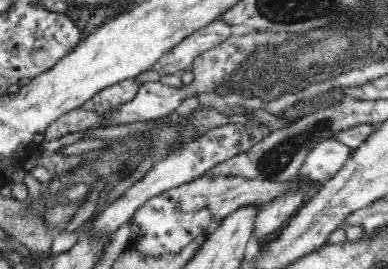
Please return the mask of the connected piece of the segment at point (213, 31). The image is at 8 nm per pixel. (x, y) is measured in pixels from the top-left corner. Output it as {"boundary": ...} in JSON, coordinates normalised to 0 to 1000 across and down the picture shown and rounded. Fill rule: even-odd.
{"boundary":[[[557,74],[546,86],[497,115],[430,190],[402,227],[392,264],[405,264],[415,283],[464,275],[474,260],[497,257],[497,227],[528,190],[546,182],[554,167],[582,152],[593,126],[593,89],[577,74]]]}

